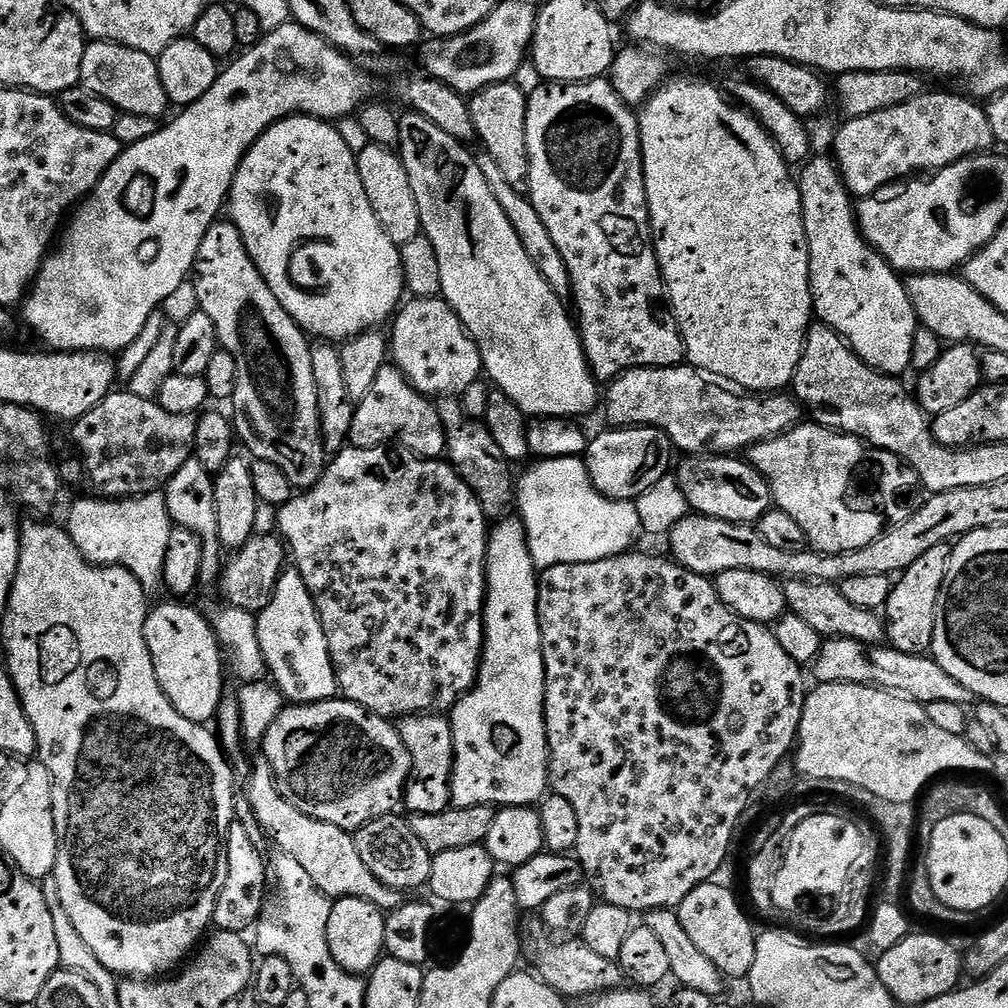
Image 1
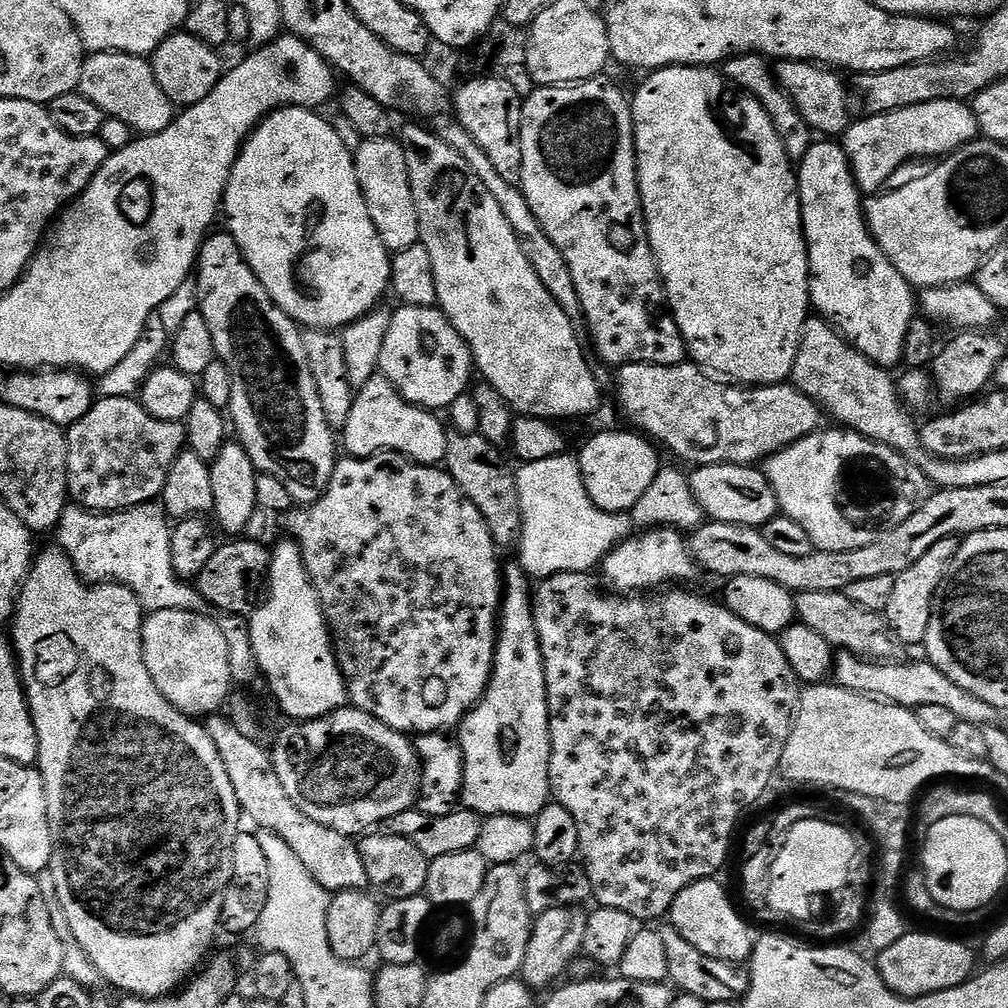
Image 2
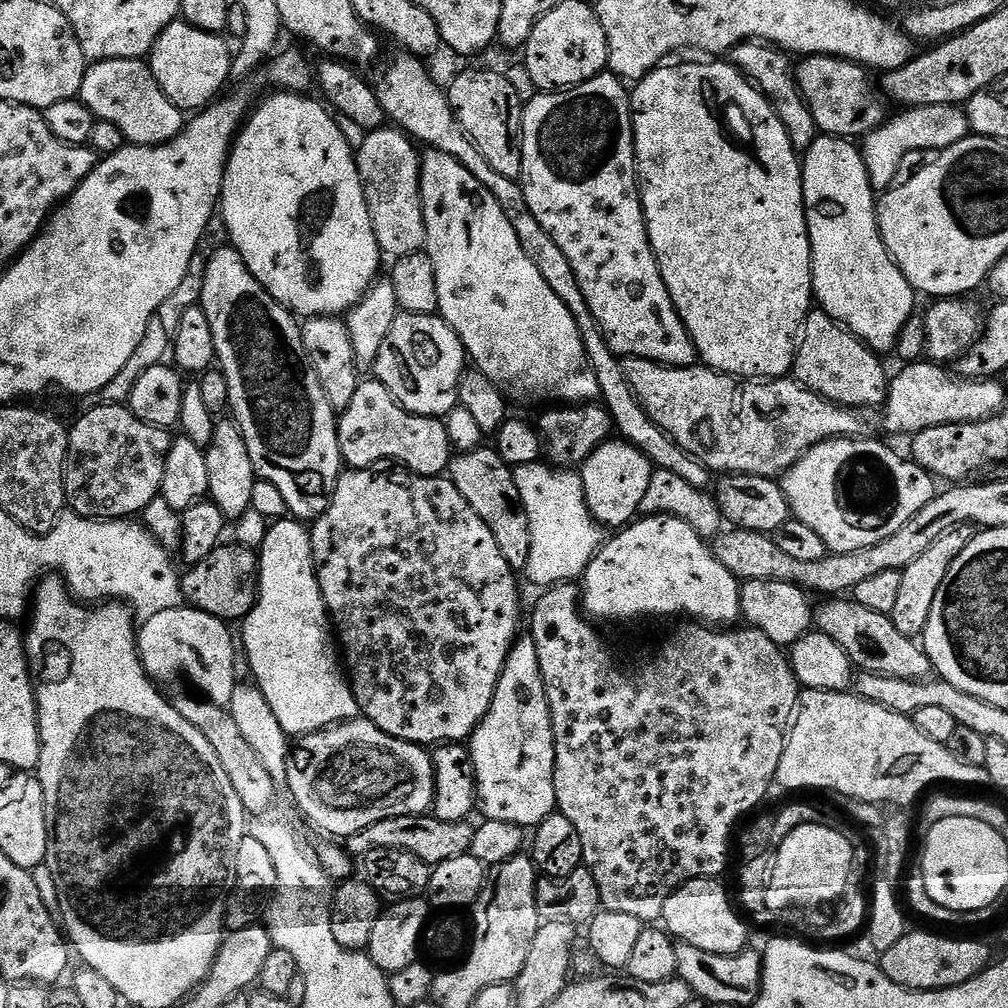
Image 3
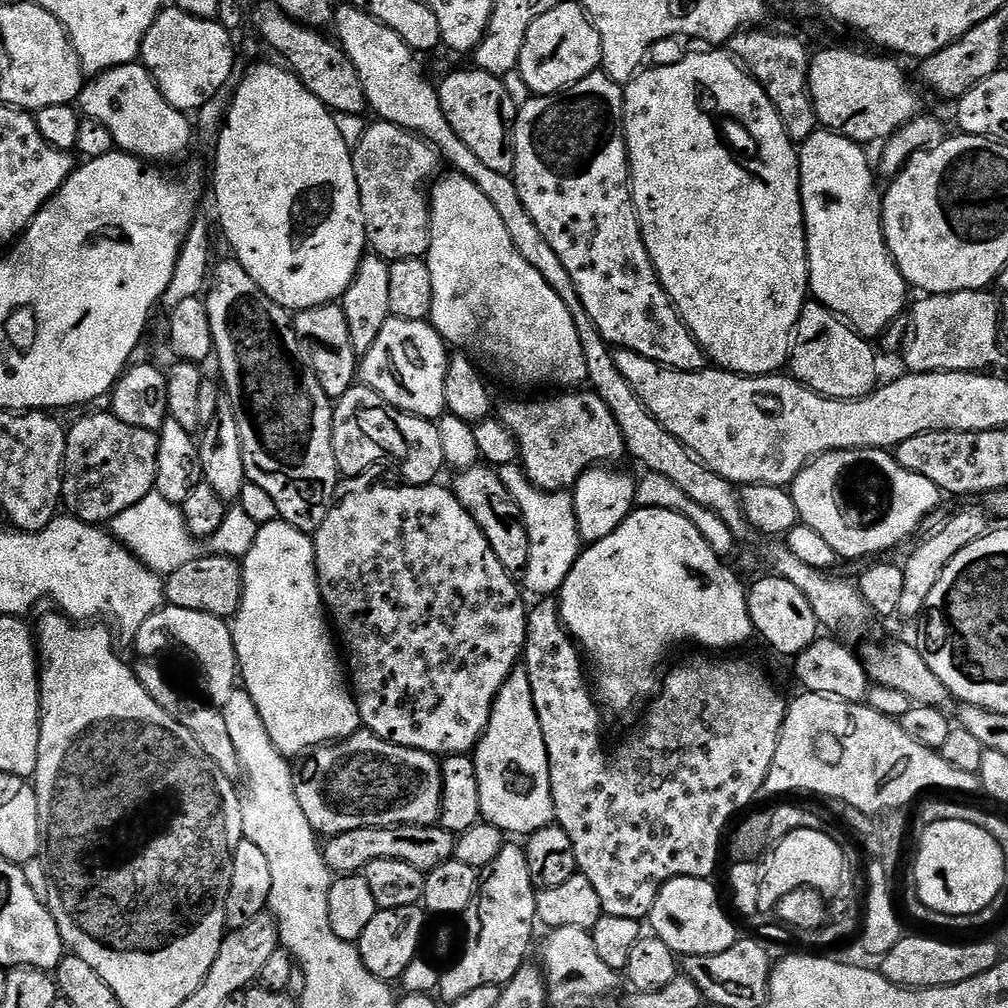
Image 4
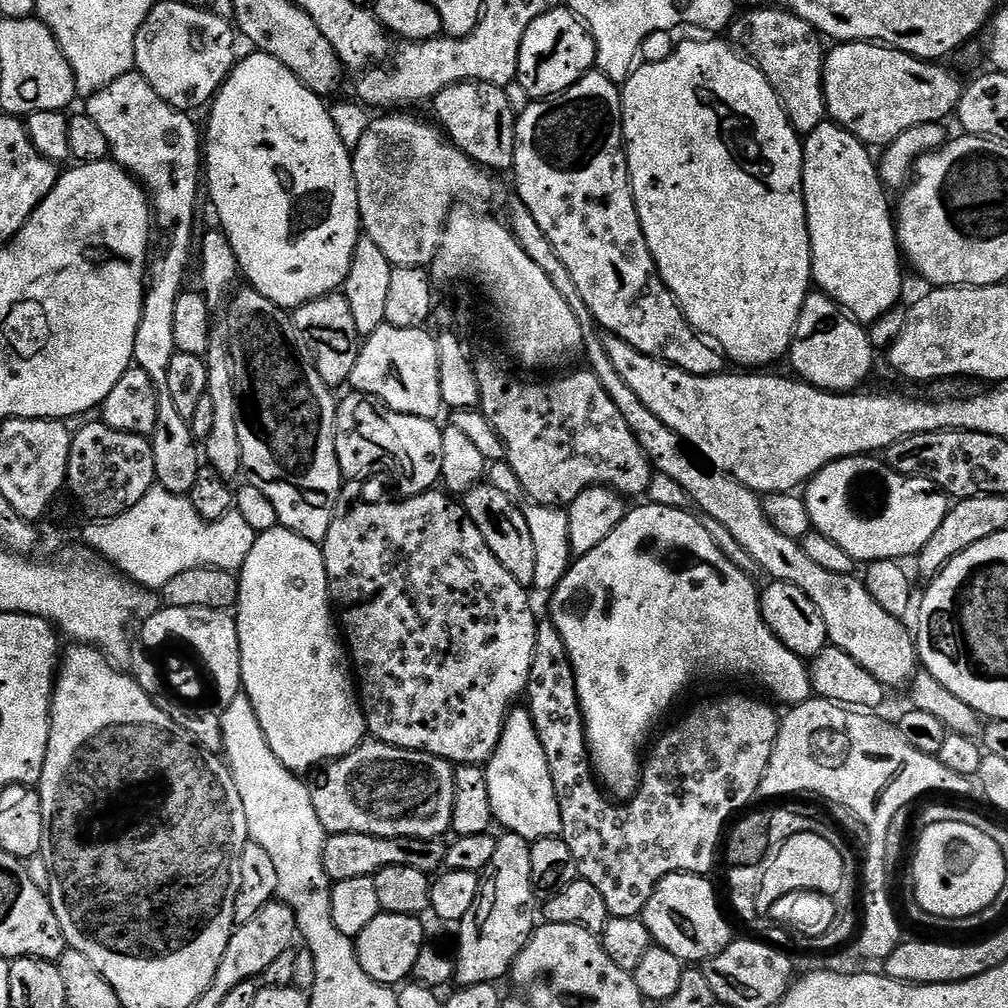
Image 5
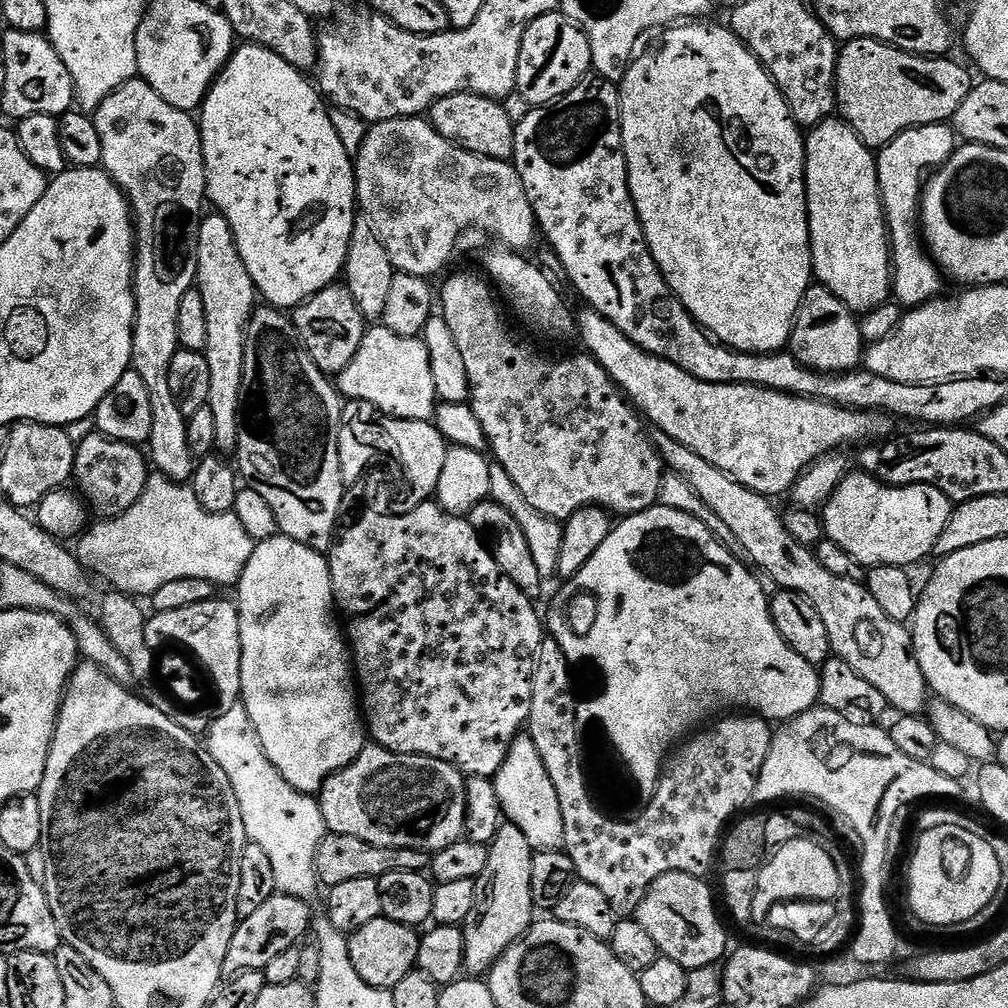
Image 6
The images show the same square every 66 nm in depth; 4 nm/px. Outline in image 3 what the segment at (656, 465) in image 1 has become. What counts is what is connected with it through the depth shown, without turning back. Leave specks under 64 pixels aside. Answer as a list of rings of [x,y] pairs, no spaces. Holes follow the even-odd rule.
[[[609,438],[597,446],[579,465],[586,506],[597,524],[605,529],[620,530],[637,519],[639,506],[649,487],[654,465],[632,444],[619,438]]]

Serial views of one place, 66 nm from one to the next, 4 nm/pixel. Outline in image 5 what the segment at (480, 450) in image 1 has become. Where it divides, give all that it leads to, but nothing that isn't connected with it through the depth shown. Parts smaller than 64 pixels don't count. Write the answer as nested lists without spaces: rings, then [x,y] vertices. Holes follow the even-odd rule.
[[[491,482],[475,484],[469,492],[463,493],[462,503],[470,522],[478,526],[478,534],[486,538],[486,546],[490,546],[490,554],[502,562],[502,567],[509,572],[523,588],[531,589],[534,582],[535,555],[534,538],[530,535],[530,526],[526,526],[524,509],[515,499],[502,490],[498,490]]]

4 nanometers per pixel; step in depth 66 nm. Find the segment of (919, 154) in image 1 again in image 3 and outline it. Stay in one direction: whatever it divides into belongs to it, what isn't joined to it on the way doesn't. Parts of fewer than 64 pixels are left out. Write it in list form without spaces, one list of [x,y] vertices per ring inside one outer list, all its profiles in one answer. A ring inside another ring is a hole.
[[[954,104],[906,108],[897,113],[893,120],[892,117],[885,119],[879,128],[869,132],[862,140],[866,170],[872,187],[876,190],[887,190],[893,187],[900,163],[911,152],[935,154],[941,152],[943,148],[954,146],[954,142],[962,142],[962,138],[966,138],[970,134],[967,111]]]

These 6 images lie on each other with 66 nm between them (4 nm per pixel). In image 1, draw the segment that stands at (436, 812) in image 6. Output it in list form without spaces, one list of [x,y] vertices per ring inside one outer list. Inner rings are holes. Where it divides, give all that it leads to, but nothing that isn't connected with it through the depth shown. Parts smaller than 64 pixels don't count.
[[[343,698],[323,700],[317,704],[289,703],[278,714],[278,718],[274,718],[274,726],[270,726],[270,730],[264,735],[262,747],[264,747],[264,752],[262,752],[263,759],[268,761],[270,770],[276,779],[276,788],[286,798],[286,802],[298,806],[298,810],[302,810],[302,814],[306,814],[310,818],[318,818],[322,822],[330,822],[334,826],[345,828],[350,833],[355,833],[356,829],[361,828],[363,824],[368,824],[372,820],[395,813],[401,807],[408,786],[408,777],[412,773],[410,754],[402,742],[397,725],[391,719],[375,716],[374,713],[363,708],[361,704],[355,704],[353,700]]]

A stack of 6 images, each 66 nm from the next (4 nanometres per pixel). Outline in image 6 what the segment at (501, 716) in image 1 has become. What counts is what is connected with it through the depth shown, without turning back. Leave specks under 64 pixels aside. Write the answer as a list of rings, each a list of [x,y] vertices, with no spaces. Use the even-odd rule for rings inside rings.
[[[531,736],[516,737],[494,779],[503,819],[518,826],[536,852],[561,851],[564,846],[562,806],[558,806],[554,782],[550,782],[550,774],[546,774],[546,766],[542,766],[542,754],[538,754],[538,746],[534,746]]]

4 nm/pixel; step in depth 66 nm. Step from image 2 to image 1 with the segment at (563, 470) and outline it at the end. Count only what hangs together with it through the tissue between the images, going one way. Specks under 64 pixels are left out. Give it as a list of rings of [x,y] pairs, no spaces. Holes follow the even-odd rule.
[[[579,456],[553,460],[540,458],[535,463],[521,480],[519,477],[514,488],[514,504],[517,509],[520,507],[518,515],[524,521],[530,558],[534,558],[537,569],[574,562],[598,562],[633,551],[635,544],[632,543],[642,536],[638,510],[633,501],[606,498],[594,486],[588,473],[588,465]]]

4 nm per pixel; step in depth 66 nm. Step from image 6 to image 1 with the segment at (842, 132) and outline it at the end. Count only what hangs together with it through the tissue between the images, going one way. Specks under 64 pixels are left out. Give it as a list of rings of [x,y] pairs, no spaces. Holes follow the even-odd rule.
[[[813,155],[799,169],[798,183],[808,235],[808,277],[812,279],[815,319],[833,328],[848,343],[849,348],[855,350],[856,356],[862,358],[862,362],[866,362],[874,371],[884,376],[903,377],[903,372],[912,368],[910,350],[914,350],[914,334],[918,327],[912,303],[904,288],[904,280],[860,235],[853,197],[840,179],[840,169],[836,167],[836,161],[831,155]]]

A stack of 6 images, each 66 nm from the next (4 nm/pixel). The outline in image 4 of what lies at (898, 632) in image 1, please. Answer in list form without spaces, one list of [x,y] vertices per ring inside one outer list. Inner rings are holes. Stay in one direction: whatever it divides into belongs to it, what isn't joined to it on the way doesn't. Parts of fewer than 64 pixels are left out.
[[[983,507],[980,508],[964,508],[957,516],[950,517],[933,536],[926,537],[909,554],[908,561],[903,561],[902,567],[906,578],[906,591],[902,594],[902,606],[899,611],[901,617],[923,617],[928,607],[930,594],[935,592],[938,586],[938,578],[942,578],[947,568],[952,566],[953,558],[958,554],[962,554],[962,550],[966,550],[966,546],[976,544],[978,538],[989,535],[989,513]]]

